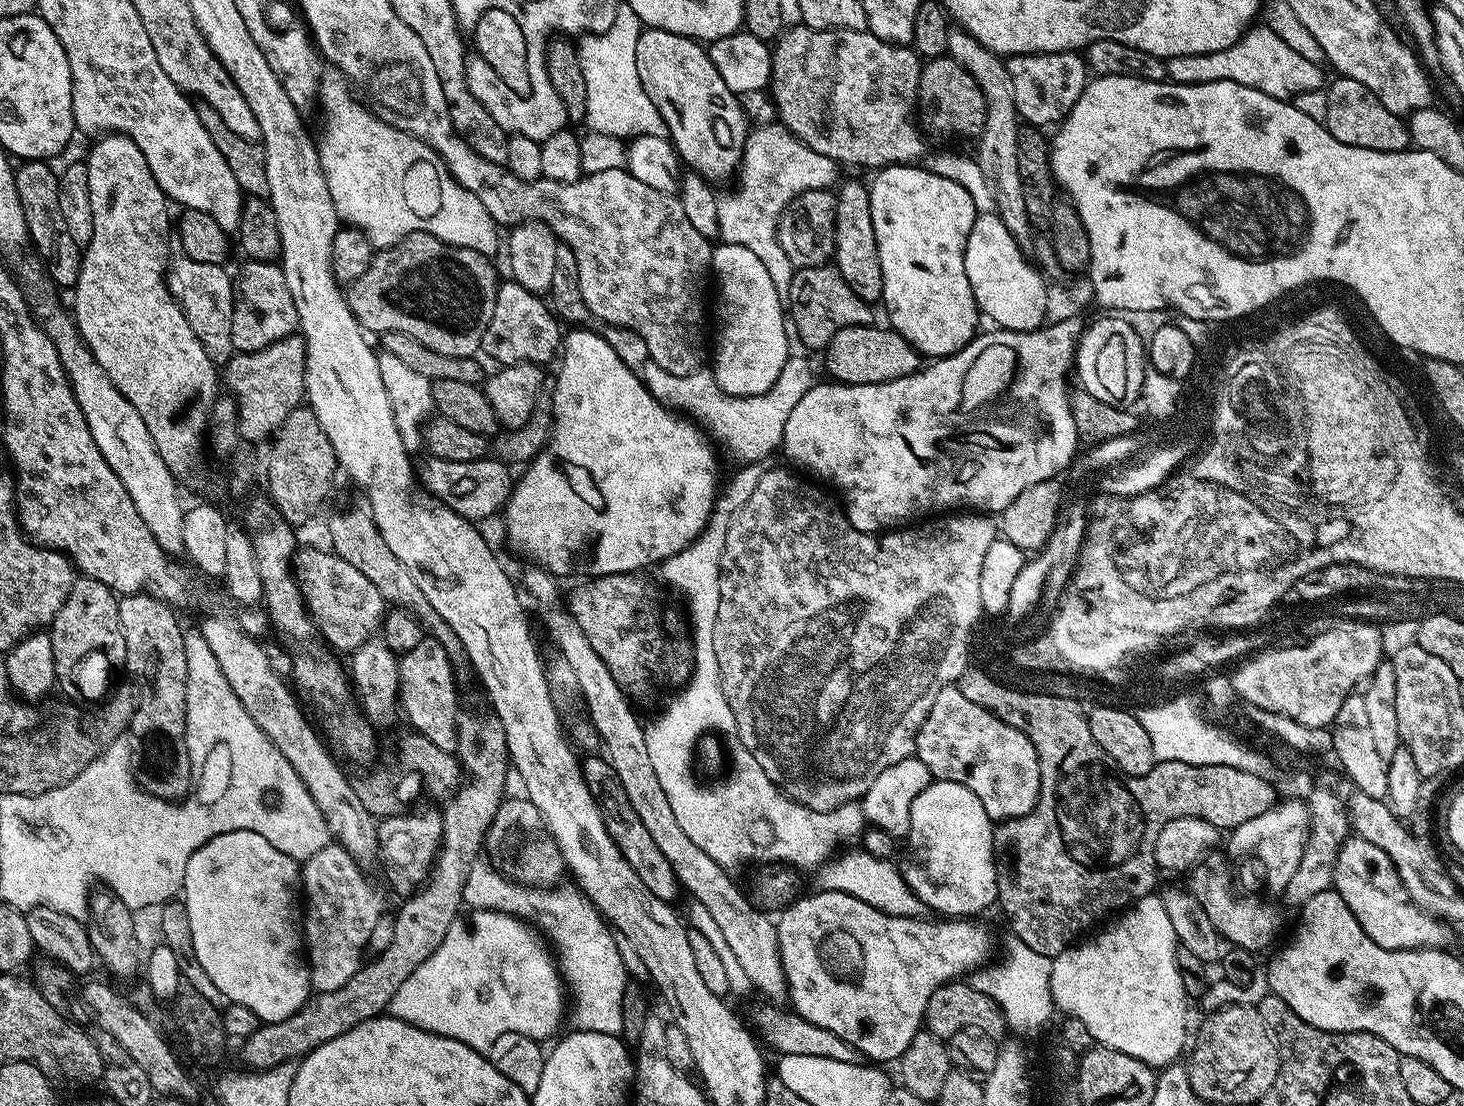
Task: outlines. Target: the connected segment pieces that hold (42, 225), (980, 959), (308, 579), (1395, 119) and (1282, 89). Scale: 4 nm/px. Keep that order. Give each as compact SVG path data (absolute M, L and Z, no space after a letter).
M42 160L21 163L15 169L16 189L22 202L22 214L26 214L26 226L35 255L42 261L53 285L61 284L72 290L78 282L82 248L74 242L74 238L70 238L70 230L66 228L66 218L62 216L60 205L60 176L50 165Z
M814 891L813 896L801 895L792 901L787 908L779 913L776 920L776 933L780 943L780 961L786 974L788 983L788 1000L791 1011L797 1016L801 1016L806 1022L812 1022L814 1026L822 1026L826 1030L832 1030L850 1046L854 1046L861 1057L872 1062L884 1062L880 1060L899 1061L900 1055L910 1046L916 1032L921 1031L924 1024L924 1011L926 1002L930 1002L930 994L938 990L944 984L955 981L963 972L972 974L977 969L982 969L989 963L988 955L992 952L992 936L988 933L988 928L984 924L979 924L976 918L934 918L936 920L926 920L927 918L916 917L892 917L890 914L879 912L874 906L867 905L866 902L859 901L858 898L851 897L844 892Z
M301 547L294 560L296 584L317 633L329 649L345 654L357 652L367 640L381 631L386 602L370 578L365 578L355 566L350 566L350 562L338 558L331 550L323 552L320 548Z
M1340 76L1336 78L1336 81L1329 83L1326 88L1327 98L1326 98L1326 116L1323 120L1323 125L1328 129L1330 134L1334 134L1334 138L1338 138L1338 142L1346 142L1346 146L1362 146L1362 150L1378 150L1379 152L1406 152L1409 151L1410 145L1412 144L1412 136L1408 132L1408 125L1405 123L1401 117L1395 116L1390 110L1386 110L1386 106L1382 106L1382 102L1380 99L1373 94L1363 84L1362 82L1358 82L1354 78L1350 78L1349 76Z
M1265 24L1249 27L1234 46L1206 55L1169 57L1165 64L1169 81L1175 84L1204 84L1206 81L1234 81L1261 90L1270 97L1291 101L1304 92L1323 89L1323 67L1295 52Z

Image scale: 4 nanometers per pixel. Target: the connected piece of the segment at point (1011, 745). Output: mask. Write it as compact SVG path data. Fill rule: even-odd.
M955 686L943 688L938 698L934 698L934 706L930 706L930 714L926 714L926 722L922 722L916 735L914 756L927 766L936 780L949 780L966 786L982 802L993 822L1030 814L1040 793L1038 754L1030 738L1014 726L1001 722L990 710L970 702L970 698L963 697L962 690Z

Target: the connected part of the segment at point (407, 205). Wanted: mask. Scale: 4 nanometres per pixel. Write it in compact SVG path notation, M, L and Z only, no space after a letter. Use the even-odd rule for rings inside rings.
M339 74L325 75L321 79L318 89L318 108L324 111L324 137L319 137L318 147L320 150L320 161L322 162L322 170L326 178L326 186L330 186L330 198L334 202L334 210L336 211L337 221L343 222L349 228L357 228L362 234L366 234L366 238L371 242L373 249L383 250L385 248L393 248L399 240L404 240L410 234L415 232L425 232L434 238L438 238L447 244L453 244L459 248L469 248L470 250L478 250L478 254L492 258L495 257L496 247L501 247L502 232L501 229L490 218L490 214L486 214L486 206L482 206L482 202L478 202L478 198L474 198L474 194L470 194L470 190L466 190L456 179L448 172L448 168L442 162L442 158L430 146L426 146L426 142L422 142L418 138L414 138L410 134L406 134L402 130L398 130L394 126L390 126L386 122L382 122L350 91L349 85L343 76Z

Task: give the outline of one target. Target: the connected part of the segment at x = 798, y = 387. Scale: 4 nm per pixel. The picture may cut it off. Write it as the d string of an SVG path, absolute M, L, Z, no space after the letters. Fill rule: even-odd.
M796 354L789 355L786 366L782 366L782 374L778 374L778 382L774 382L766 394L757 396L726 394L708 370L679 376L649 362L642 369L642 379L653 398L691 418L717 445L720 443L739 462L764 462L775 448L777 451L783 445L786 418L790 418L790 410L794 410L802 394L806 394L806 390L810 390L814 383L811 362Z

